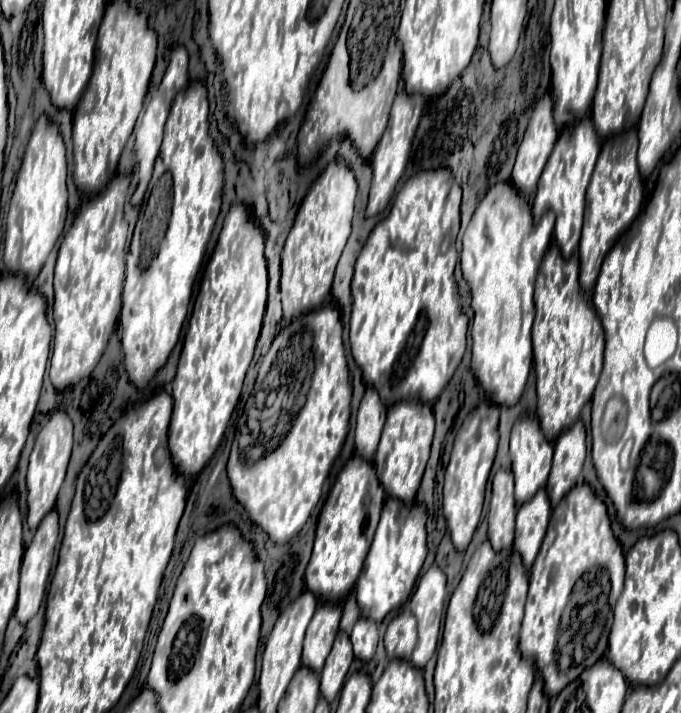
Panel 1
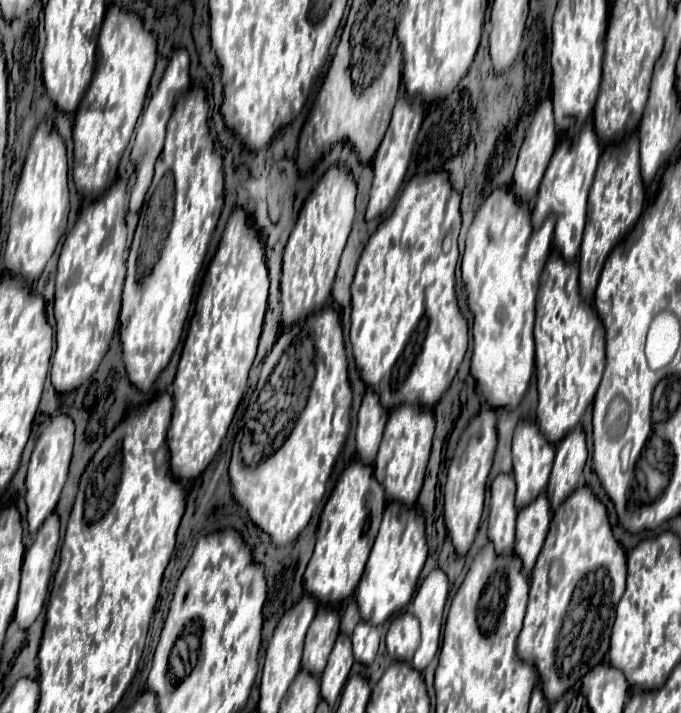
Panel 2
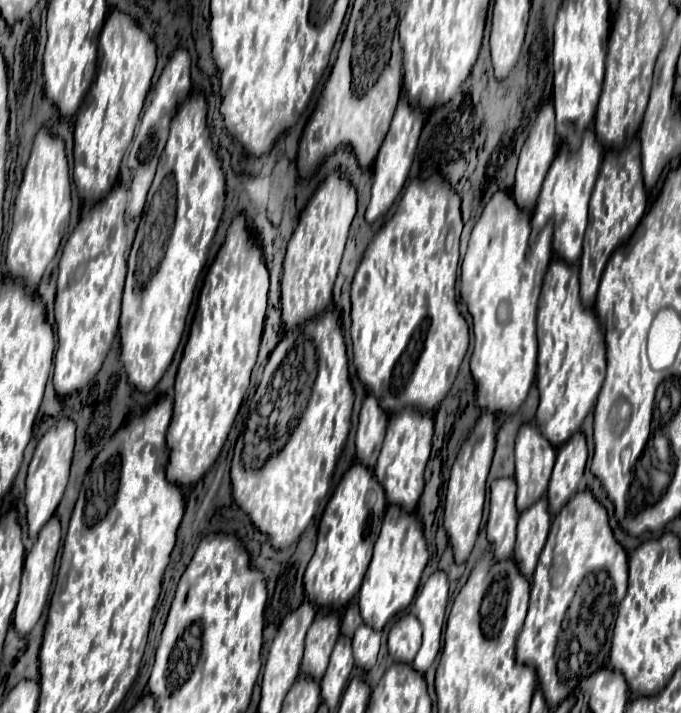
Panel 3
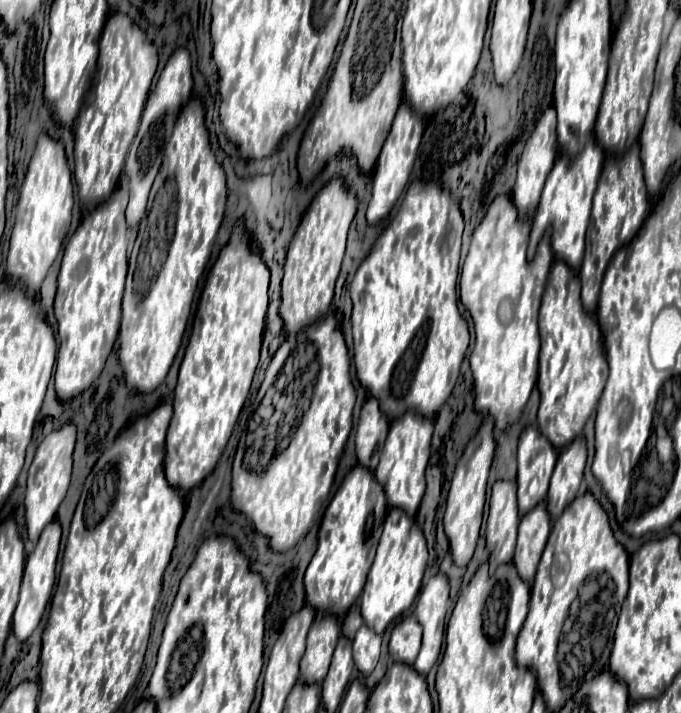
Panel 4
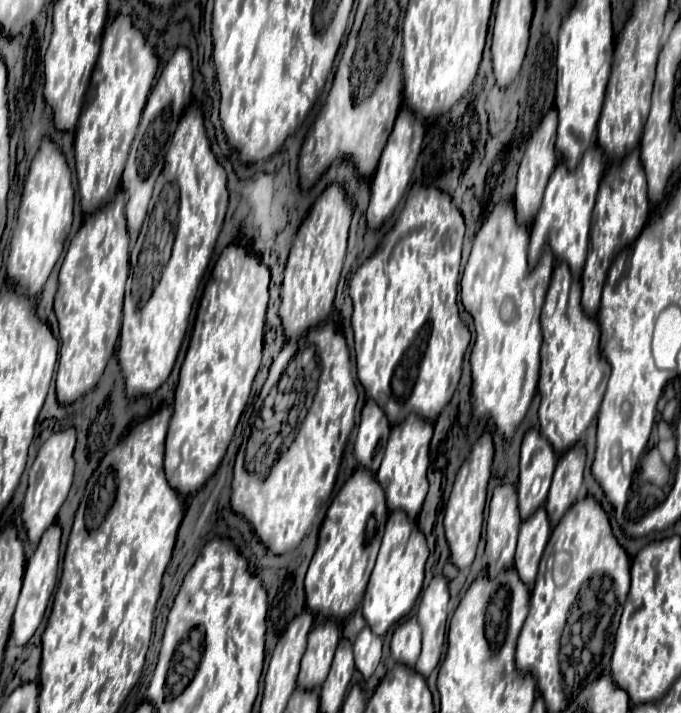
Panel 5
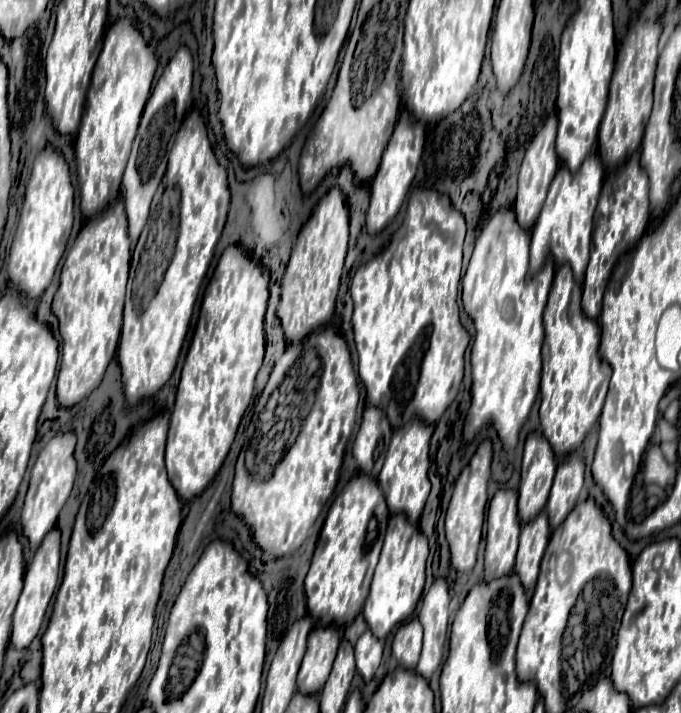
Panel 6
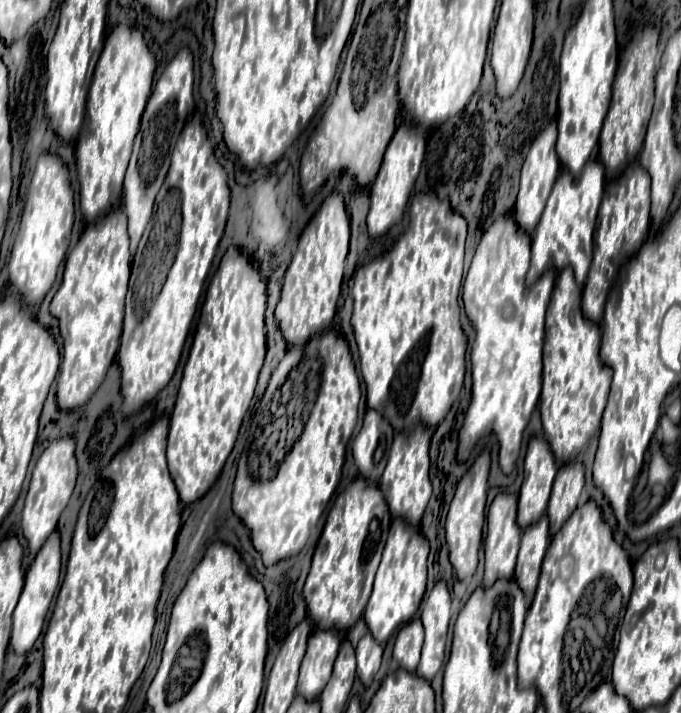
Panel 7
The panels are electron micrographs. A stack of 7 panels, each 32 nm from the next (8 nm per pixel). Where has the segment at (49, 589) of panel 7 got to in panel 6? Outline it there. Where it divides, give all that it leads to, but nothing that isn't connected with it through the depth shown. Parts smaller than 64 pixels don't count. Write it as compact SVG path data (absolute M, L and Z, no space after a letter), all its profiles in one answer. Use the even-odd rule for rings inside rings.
M54 528L54 532L50 532L50 536L46 536L46 540L42 540L40 548L36 550L36 554L24 574L24 588L22 588L22 594L17 602L16 612L13 614L10 637L11 643L16 648L28 648L30 642L34 640L34 636L38 634L38 628L44 620L46 608L48 608L50 598L58 584L58 566L60 566L60 530Z

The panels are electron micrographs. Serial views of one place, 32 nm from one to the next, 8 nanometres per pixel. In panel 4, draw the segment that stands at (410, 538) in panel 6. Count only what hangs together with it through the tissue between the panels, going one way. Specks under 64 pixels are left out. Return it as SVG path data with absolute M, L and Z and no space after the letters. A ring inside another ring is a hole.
M388 508L384 530L376 548L376 558L368 572L360 600L362 618L368 628L382 634L394 618L398 618L412 606L420 590L426 564L428 564L428 548L422 528L416 524L414 518L406 516L406 512L402 512L400 508Z

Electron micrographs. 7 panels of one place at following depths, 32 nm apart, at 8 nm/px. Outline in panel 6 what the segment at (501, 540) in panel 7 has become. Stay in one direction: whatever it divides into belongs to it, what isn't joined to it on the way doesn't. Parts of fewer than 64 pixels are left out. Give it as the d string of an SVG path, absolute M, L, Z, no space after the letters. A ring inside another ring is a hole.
M496 490L490 500L490 512L486 518L486 580L508 574L514 568L514 556L518 548L520 520L518 520L518 494L516 490Z

